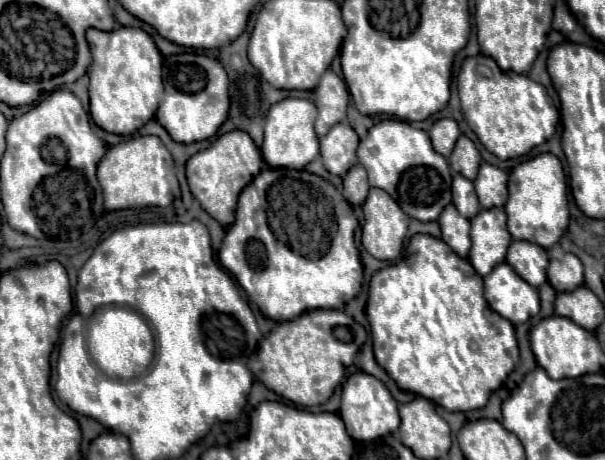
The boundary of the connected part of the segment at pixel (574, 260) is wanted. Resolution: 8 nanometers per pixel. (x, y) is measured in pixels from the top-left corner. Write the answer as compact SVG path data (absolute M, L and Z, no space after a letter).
M565 253L559 259L551 259L547 267L547 279L557 293L573 291L575 287L583 285L583 263L573 253Z

